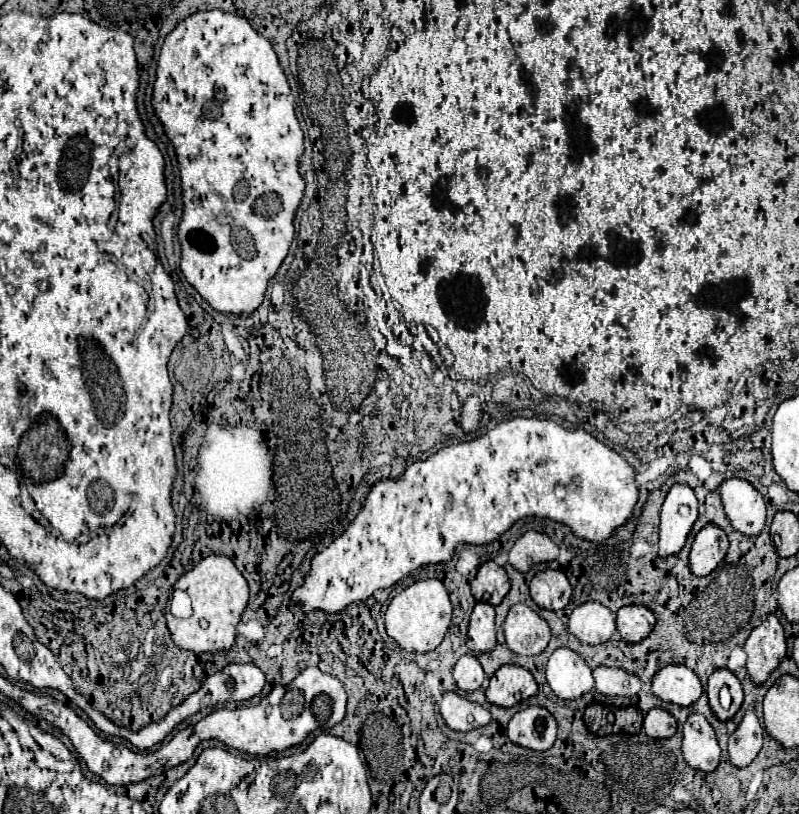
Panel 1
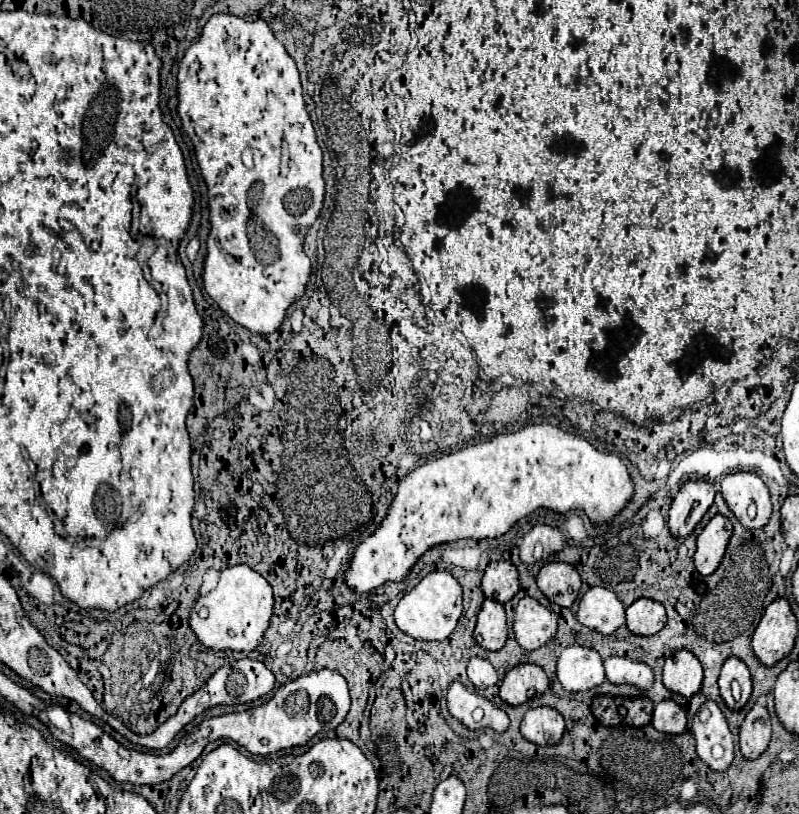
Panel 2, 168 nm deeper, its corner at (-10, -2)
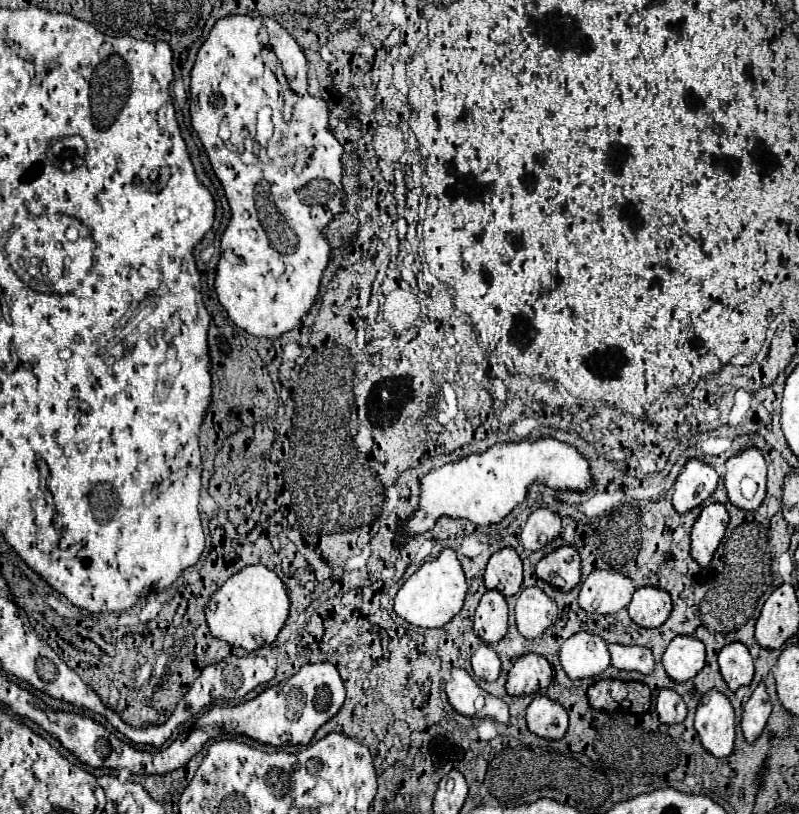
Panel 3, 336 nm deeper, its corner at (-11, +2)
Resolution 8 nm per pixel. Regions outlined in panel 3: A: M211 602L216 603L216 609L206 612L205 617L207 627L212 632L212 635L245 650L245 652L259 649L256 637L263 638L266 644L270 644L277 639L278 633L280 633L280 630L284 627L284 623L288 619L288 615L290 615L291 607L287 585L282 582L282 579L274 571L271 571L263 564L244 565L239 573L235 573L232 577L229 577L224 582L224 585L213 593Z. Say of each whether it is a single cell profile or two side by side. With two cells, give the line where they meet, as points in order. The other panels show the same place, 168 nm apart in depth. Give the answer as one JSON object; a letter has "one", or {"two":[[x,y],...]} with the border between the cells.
{"A":"one"}

